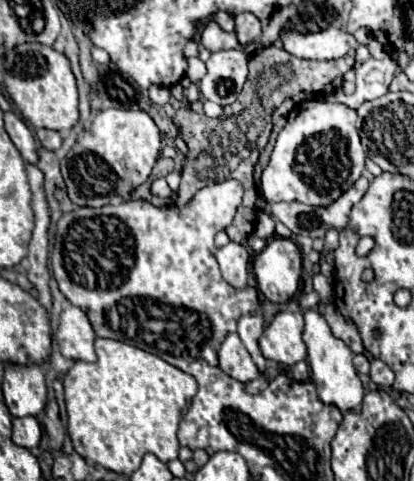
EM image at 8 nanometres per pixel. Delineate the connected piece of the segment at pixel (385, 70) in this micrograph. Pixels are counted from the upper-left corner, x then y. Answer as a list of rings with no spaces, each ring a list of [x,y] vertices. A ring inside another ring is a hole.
[[[387,55],[381,61],[369,59],[365,61],[355,73],[357,73],[357,89],[353,95],[343,95],[343,93],[333,93],[325,97],[325,101],[335,101],[335,103],[345,103],[353,109],[357,109],[363,101],[377,99],[389,91],[389,83],[397,71],[397,55]]]

